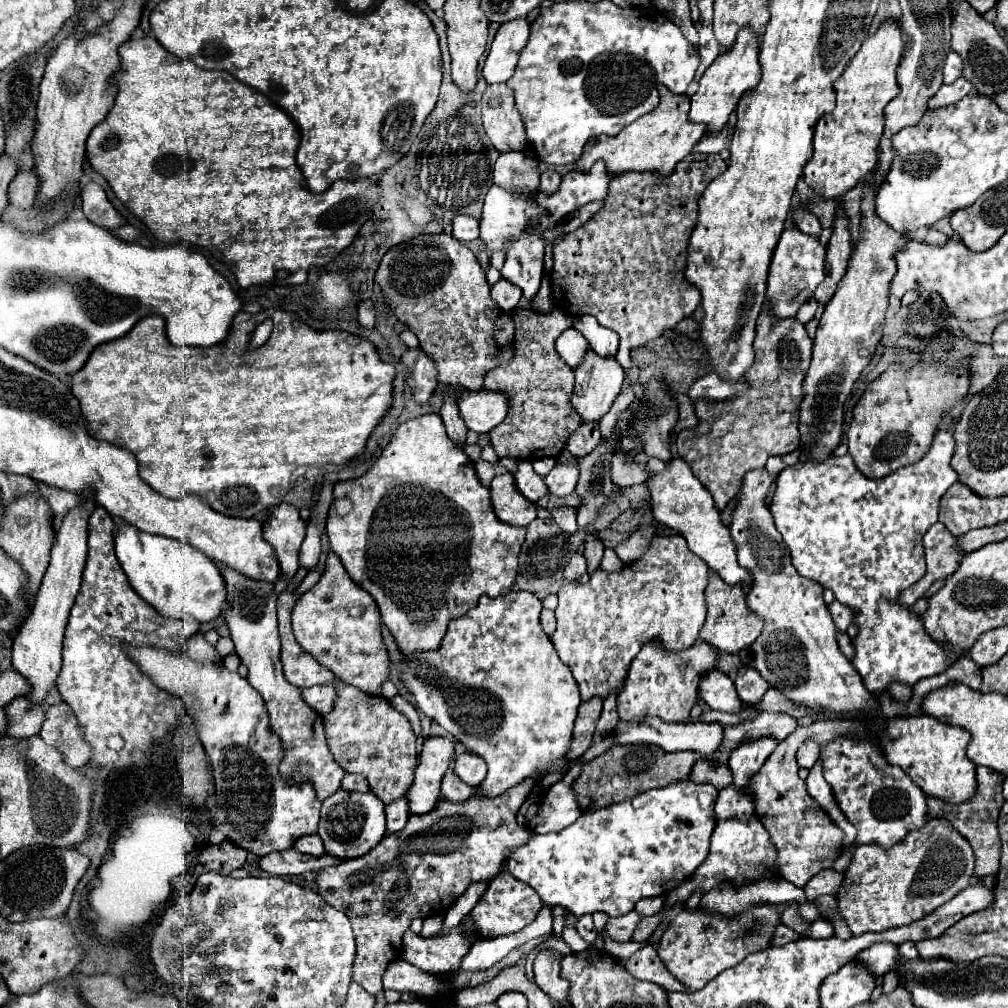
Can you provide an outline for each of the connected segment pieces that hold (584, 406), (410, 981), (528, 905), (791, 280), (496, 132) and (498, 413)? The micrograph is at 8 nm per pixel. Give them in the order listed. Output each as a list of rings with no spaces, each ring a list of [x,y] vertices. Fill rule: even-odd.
[[[587,348],[581,364],[575,368],[577,382],[575,382],[575,390],[573,390],[573,398],[571,398],[573,408],[581,414],[581,418],[585,422],[603,418],[609,412],[615,398],[619,396],[623,378],[625,378],[625,370],[621,368],[621,364],[617,364],[615,356],[597,356],[597,352],[593,352],[593,348]]]
[[[397,958],[385,970],[383,988],[385,990],[411,992],[415,996],[429,998],[429,996],[435,996],[441,990],[441,982],[437,980],[437,976],[415,968],[413,964],[405,962],[403,958]]]
[[[503,870],[501,876],[497,876],[489,884],[485,894],[477,902],[477,906],[471,910],[471,916],[479,924],[479,934],[483,938],[487,938],[487,936],[495,938],[495,936],[519,932],[521,928],[525,928],[534,921],[539,908],[543,908],[544,905],[541,898],[533,892],[533,888],[529,888],[527,884],[523,884],[519,880],[513,880],[513,876],[509,876],[509,872]]]
[[[797,228],[783,230],[771,258],[769,282],[767,282],[767,300],[773,304],[775,316],[781,316],[781,318],[795,316],[799,306],[813,296],[813,290],[825,278],[825,266],[823,266],[825,252],[827,252],[827,246],[817,242],[817,238],[805,236]]]
[[[489,84],[483,98],[483,128],[499,152],[525,150],[527,138],[521,116],[507,84]]]
[[[461,390],[457,398],[459,414],[465,426],[477,434],[485,434],[493,430],[509,412],[509,396],[505,392],[469,392]]]

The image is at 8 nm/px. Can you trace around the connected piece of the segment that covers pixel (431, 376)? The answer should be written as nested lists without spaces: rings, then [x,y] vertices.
[[[407,348],[401,362],[407,366],[407,384],[415,394],[415,400],[427,402],[437,388],[437,366],[433,366],[433,360],[429,360],[421,348]]]

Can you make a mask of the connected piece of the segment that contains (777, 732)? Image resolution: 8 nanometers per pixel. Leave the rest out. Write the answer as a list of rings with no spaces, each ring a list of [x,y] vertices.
[[[761,712],[755,720],[747,720],[747,722],[739,722],[735,726],[725,724],[725,744],[721,748],[721,752],[731,752],[733,748],[737,748],[745,738],[759,738],[759,736],[775,736],[777,742],[785,740],[793,730],[797,728],[797,720],[791,718],[789,714],[781,714],[781,712]]]

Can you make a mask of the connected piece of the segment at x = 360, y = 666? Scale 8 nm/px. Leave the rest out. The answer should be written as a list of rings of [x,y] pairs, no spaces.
[[[333,550],[327,552],[325,574],[311,590],[299,598],[291,620],[299,646],[319,664],[329,668],[345,684],[351,684],[365,694],[381,694],[381,684],[389,680],[391,660],[381,634],[379,608],[369,592],[359,588],[349,578],[341,558]]]

